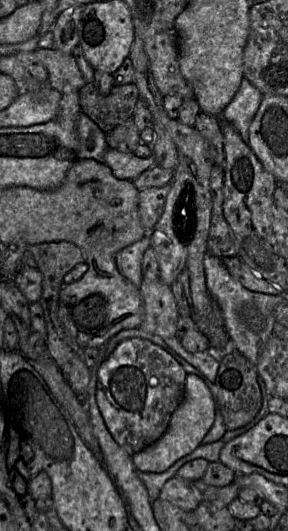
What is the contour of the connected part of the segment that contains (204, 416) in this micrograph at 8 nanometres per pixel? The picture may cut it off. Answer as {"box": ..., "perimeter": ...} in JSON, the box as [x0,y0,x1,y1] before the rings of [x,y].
{"box":[132,374,215,473],"perimeter":[[[188,374],[184,397],[173,413],[167,431],[158,441],[132,456],[135,467],[139,471],[147,473],[162,473],[168,470],[176,461],[193,452],[201,444],[214,420],[215,404],[208,386],[201,377]]]}

